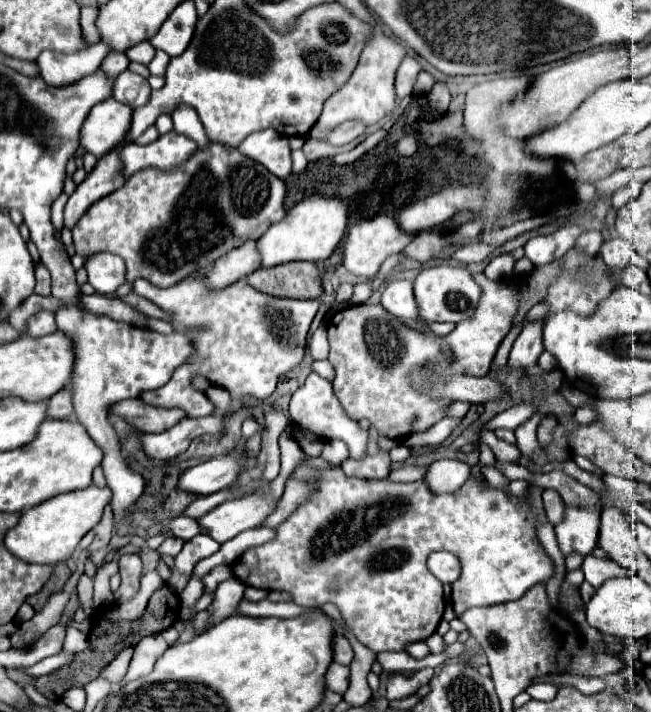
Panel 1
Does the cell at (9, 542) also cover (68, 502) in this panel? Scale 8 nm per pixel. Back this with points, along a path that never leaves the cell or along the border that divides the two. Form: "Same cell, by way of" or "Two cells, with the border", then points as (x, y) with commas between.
Same cell, by way of (36, 541), (70, 510)

